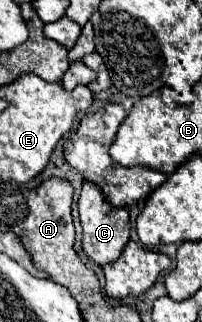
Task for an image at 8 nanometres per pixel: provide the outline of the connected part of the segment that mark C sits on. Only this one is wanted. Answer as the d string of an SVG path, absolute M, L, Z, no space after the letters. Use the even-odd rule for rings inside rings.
M84 183L80 201L78 201L78 211L80 211L80 223L82 223L82 251L90 261L96 265L104 267L108 263L114 263L126 243L130 241L130 221L128 221L128 209L114 209L104 201L102 191L94 183Z

